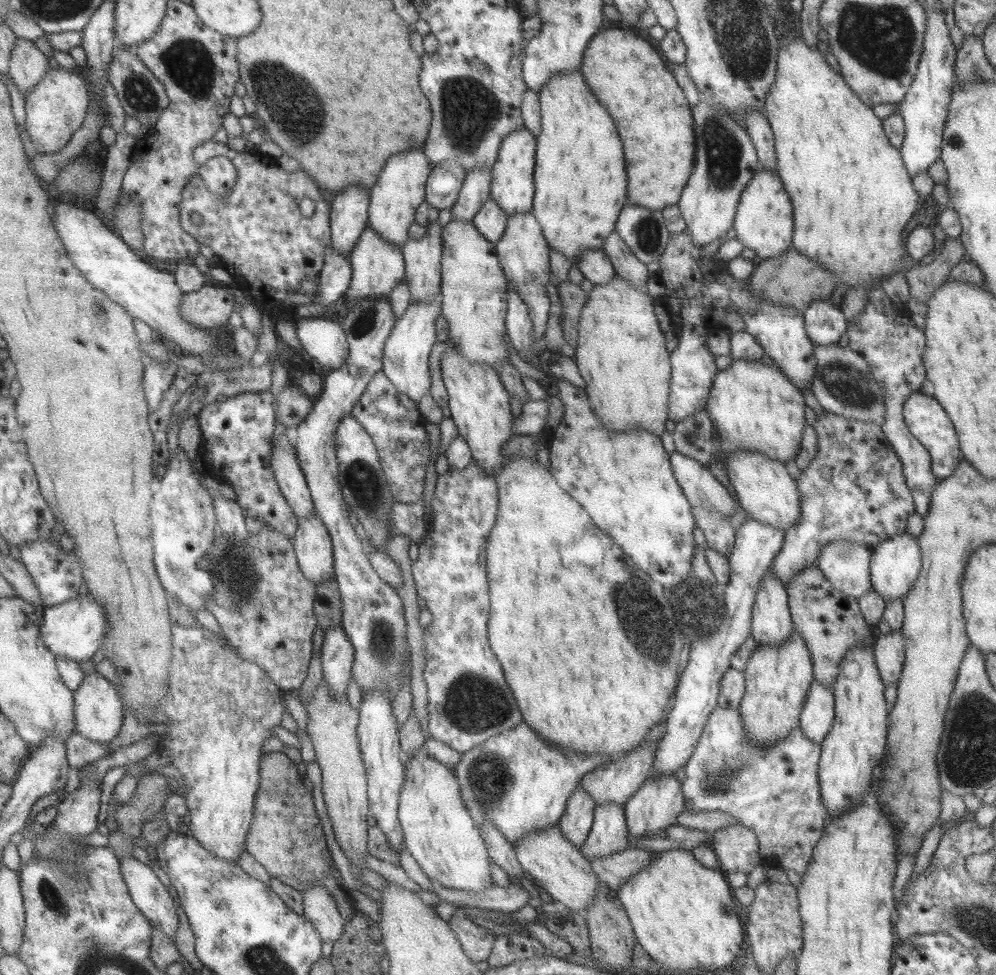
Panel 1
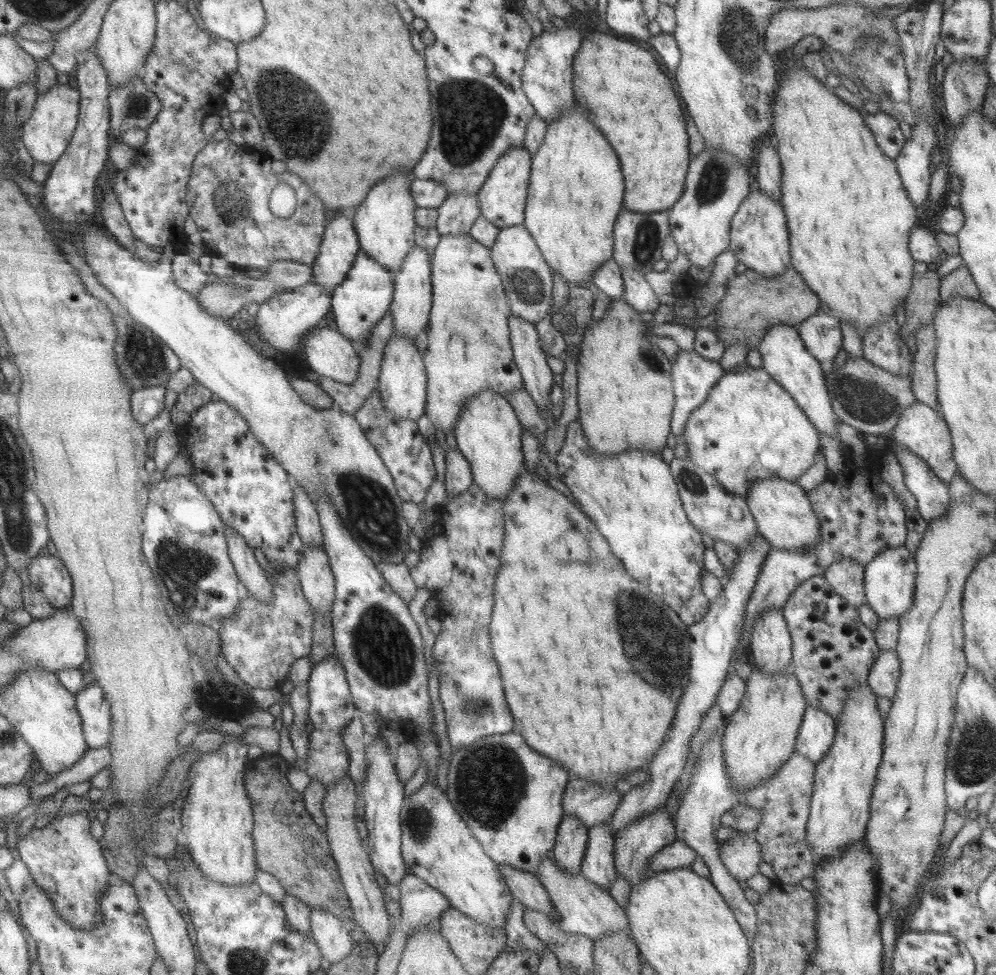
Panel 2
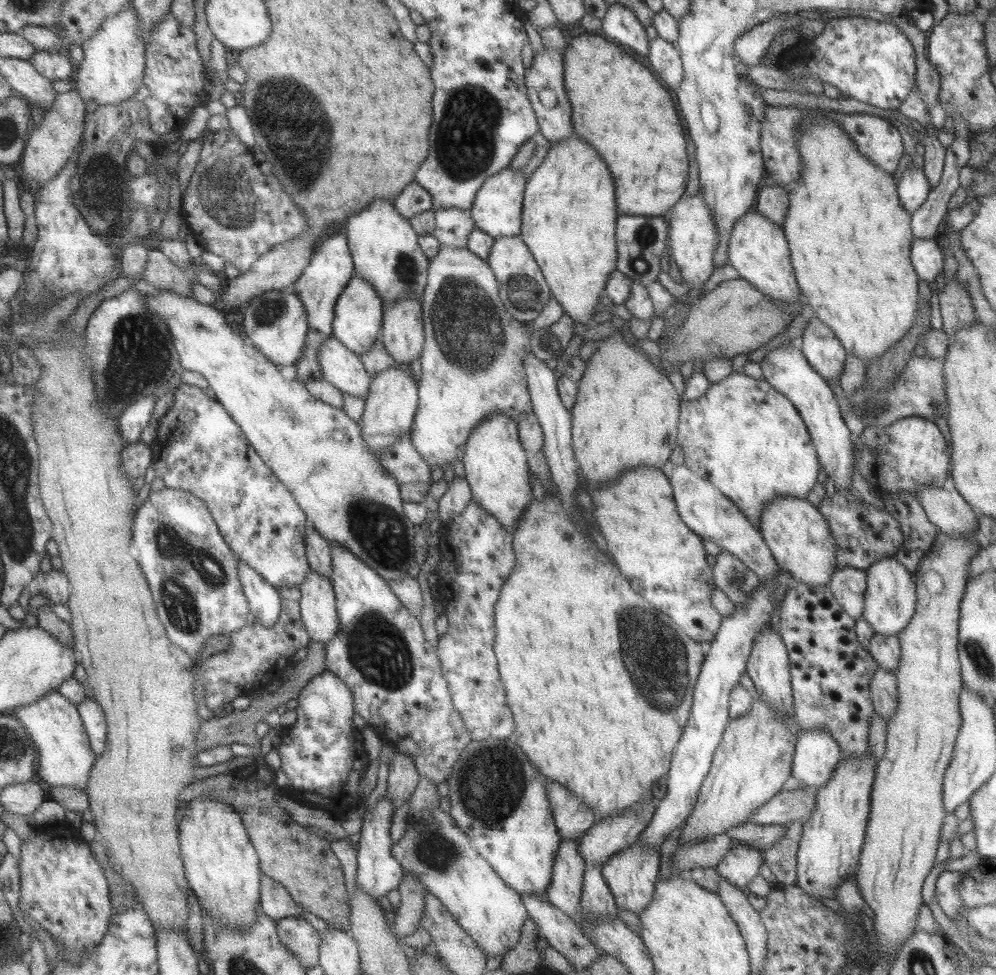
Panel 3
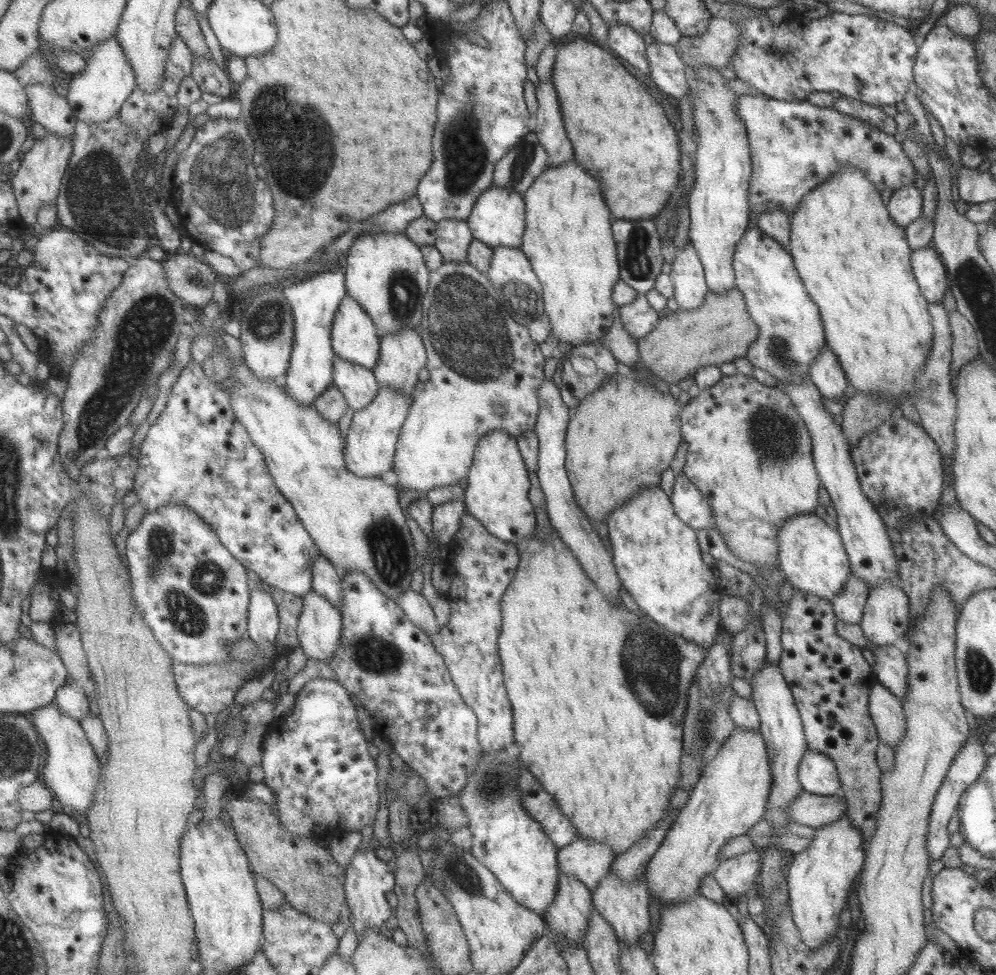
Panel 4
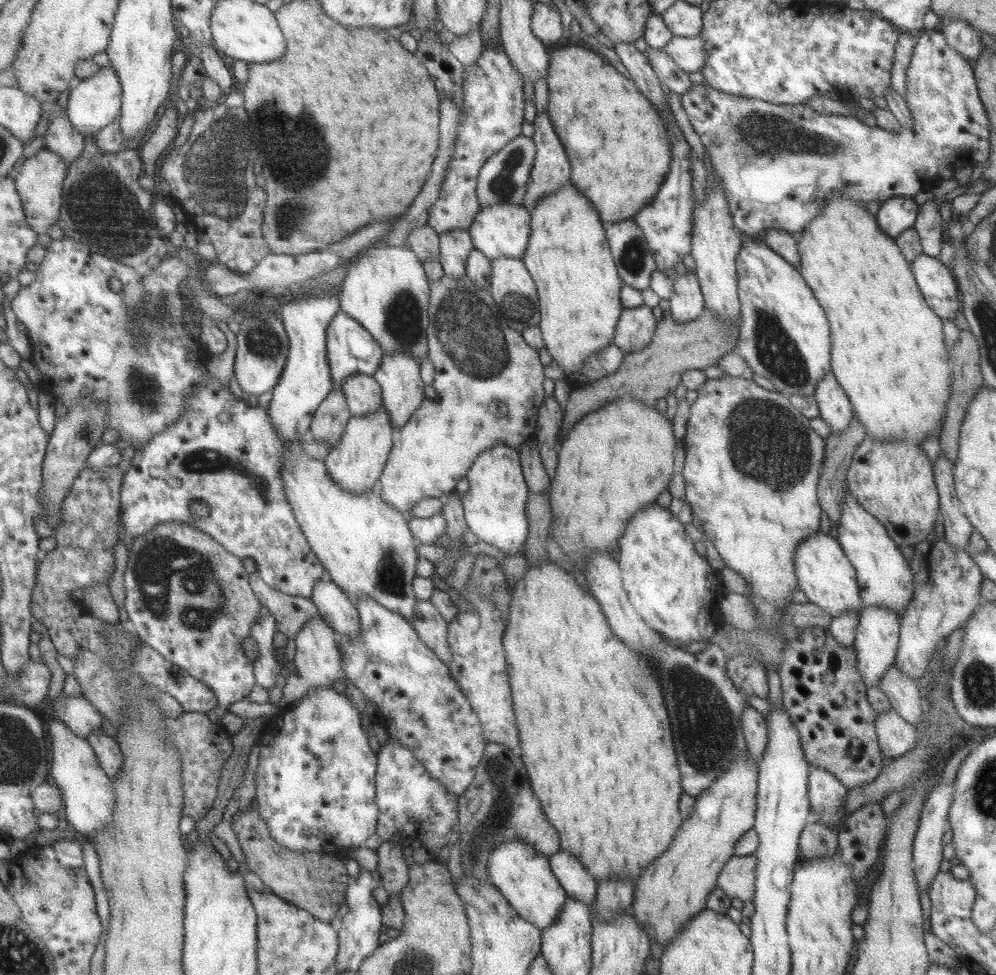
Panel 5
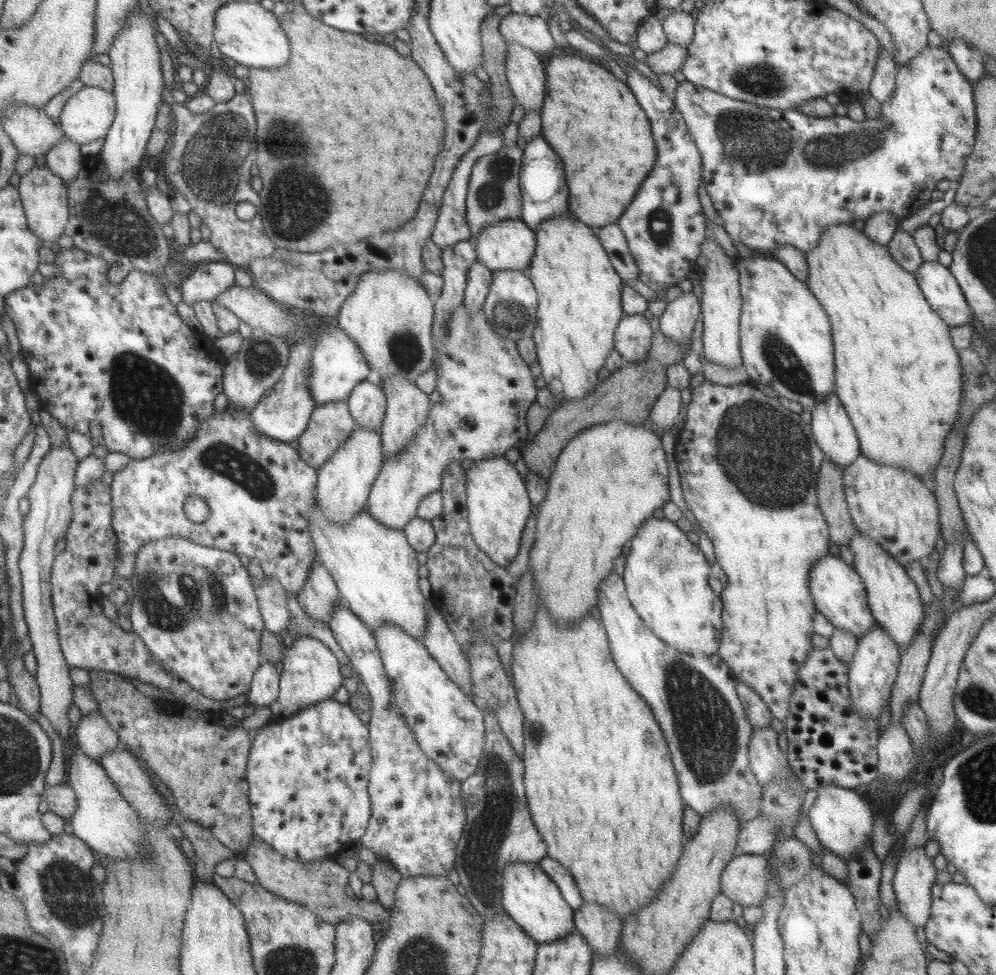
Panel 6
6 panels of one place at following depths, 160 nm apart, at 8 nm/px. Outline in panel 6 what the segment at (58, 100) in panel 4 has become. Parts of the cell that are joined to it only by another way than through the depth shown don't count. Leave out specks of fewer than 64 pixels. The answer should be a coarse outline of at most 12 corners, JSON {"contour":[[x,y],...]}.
{"contour":[[62,138],[46,156],[46,165],[69,186],[84,164],[80,144]]}

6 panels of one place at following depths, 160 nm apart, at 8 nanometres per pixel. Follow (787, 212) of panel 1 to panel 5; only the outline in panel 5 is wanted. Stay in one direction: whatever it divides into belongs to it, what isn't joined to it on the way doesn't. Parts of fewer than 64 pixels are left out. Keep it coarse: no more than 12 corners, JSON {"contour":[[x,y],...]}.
{"contour":[[743,237],[735,346],[785,397],[830,371],[830,326],[797,267]]}

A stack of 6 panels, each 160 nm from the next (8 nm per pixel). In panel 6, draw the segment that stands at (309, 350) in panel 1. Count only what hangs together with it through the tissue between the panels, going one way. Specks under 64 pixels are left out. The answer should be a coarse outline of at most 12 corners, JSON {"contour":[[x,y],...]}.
{"contour":[[373,379],[345,402],[357,426],[378,431],[386,398]]}

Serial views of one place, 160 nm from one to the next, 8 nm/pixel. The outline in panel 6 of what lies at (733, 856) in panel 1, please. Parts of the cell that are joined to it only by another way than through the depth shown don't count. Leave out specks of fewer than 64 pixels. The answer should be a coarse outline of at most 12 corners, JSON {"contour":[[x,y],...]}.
{"contour":[[736,852],[721,893],[744,911],[766,897],[764,855]]}

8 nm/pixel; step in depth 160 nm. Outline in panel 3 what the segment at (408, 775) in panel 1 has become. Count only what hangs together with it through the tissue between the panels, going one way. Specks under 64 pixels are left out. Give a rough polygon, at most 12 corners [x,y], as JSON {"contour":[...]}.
{"contour":[[437,808],[406,817],[391,856],[485,957],[519,942],[520,894]]}

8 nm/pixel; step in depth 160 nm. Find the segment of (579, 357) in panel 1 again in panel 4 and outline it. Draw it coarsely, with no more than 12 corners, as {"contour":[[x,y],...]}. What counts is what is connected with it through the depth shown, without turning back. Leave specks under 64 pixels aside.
{"contour":[[620,365],[571,410],[565,471],[594,522],[659,486],[678,399]]}

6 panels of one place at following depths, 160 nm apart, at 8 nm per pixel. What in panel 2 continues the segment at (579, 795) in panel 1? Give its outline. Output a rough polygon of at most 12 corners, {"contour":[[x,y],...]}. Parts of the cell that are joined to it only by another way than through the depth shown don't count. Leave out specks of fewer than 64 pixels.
{"contour":[[574,816],[560,820],[551,857],[577,874],[588,829]]}

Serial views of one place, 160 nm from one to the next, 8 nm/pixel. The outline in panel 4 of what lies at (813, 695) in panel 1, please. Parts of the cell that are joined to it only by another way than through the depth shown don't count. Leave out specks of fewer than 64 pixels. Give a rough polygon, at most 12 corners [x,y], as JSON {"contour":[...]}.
{"contour":[[808,747],[797,776],[809,794],[839,793],[833,761]]}

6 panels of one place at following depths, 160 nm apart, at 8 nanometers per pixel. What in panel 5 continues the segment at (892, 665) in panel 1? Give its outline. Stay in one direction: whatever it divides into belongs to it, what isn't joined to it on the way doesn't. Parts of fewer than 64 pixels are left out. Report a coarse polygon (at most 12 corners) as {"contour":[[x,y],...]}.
{"contour":[[891,708],[875,714],[878,747],[886,758],[911,750],[917,726]]}

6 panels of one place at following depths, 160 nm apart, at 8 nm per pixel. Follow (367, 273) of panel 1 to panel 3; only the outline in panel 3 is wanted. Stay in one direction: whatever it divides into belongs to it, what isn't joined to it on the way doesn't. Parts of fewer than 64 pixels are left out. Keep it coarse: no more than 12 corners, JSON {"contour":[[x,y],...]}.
{"contour":[[354,272],[337,297],[332,335],[361,356],[374,345],[383,304]]}

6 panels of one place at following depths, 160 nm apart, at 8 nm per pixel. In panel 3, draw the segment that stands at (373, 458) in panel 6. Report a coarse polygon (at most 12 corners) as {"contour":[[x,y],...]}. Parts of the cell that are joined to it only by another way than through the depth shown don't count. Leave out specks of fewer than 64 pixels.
{"contour":[[409,365],[373,376],[359,420],[379,458],[407,435],[417,401]]}

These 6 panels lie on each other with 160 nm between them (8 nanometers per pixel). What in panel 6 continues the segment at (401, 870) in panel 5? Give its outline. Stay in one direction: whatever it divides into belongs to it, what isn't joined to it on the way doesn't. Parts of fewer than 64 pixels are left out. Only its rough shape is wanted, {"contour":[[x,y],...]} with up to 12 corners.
{"contour":[[376,859],[371,886],[389,909],[402,879],[394,866]]}

